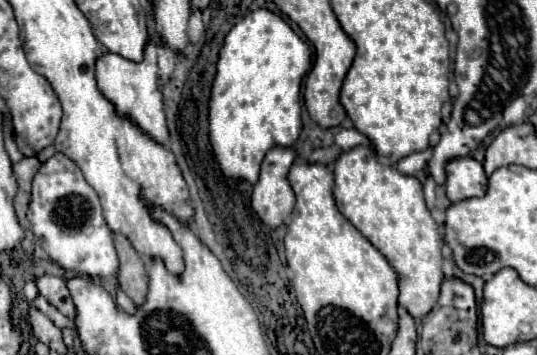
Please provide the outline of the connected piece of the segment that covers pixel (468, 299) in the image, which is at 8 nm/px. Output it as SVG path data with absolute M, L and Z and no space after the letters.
M444 278L436 308L454 306L458 310L476 310L474 290L458 278Z

